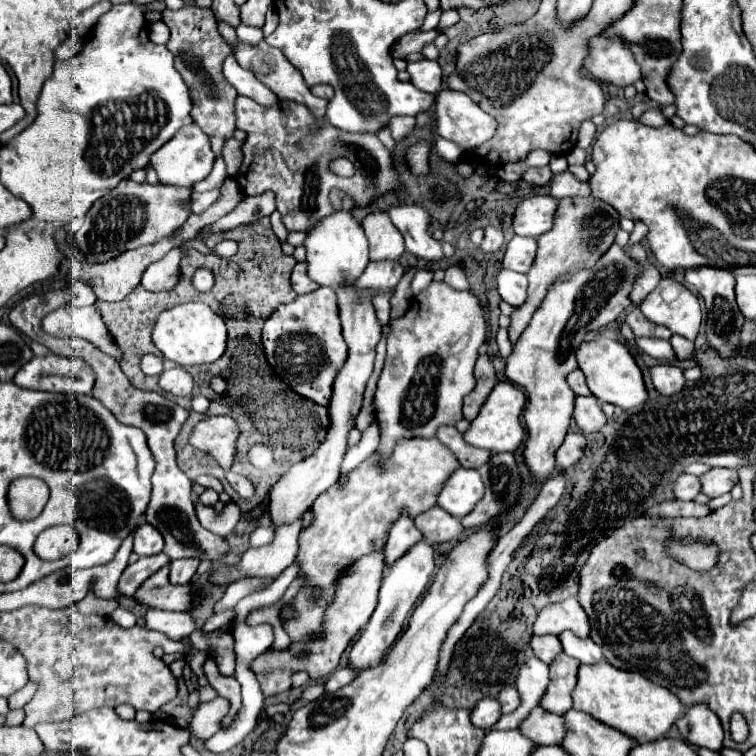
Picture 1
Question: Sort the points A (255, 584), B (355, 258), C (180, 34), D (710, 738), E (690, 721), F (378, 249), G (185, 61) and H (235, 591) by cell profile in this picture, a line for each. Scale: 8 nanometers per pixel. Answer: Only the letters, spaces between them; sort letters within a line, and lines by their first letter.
A H
B
C G
D E
F

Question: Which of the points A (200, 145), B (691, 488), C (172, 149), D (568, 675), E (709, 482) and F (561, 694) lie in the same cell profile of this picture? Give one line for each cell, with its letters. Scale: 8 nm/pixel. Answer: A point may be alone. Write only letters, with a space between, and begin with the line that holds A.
A C
B
D F
E

